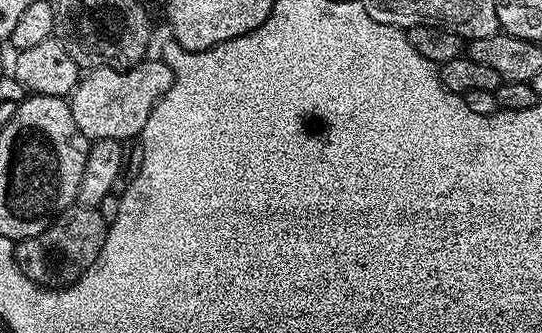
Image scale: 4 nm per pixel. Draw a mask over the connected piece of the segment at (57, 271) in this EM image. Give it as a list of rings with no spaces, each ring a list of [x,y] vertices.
[[[74,205],[54,219],[53,224],[43,233],[16,244],[17,264],[23,274],[33,283],[46,289],[64,289],[77,282],[95,265],[103,249],[107,225],[99,217],[97,208]]]

